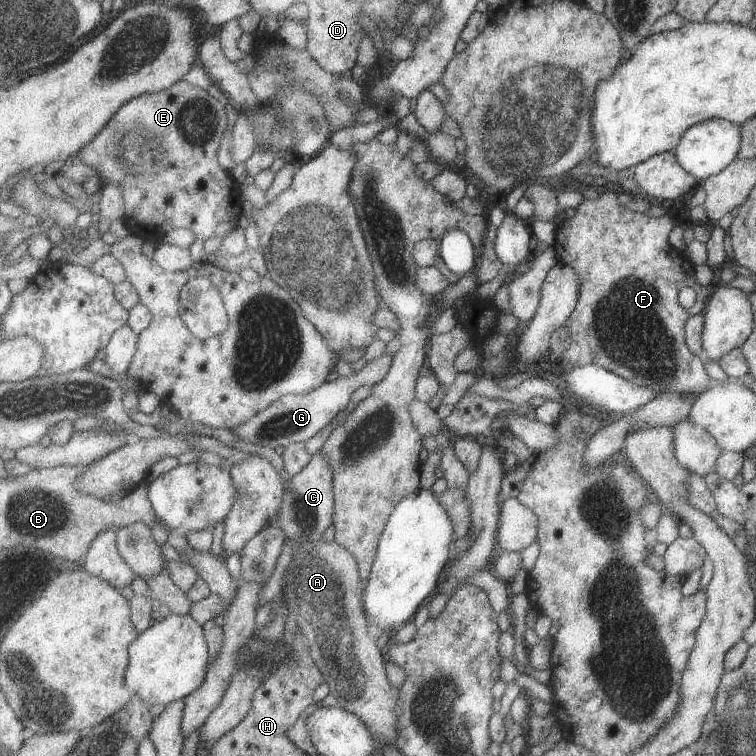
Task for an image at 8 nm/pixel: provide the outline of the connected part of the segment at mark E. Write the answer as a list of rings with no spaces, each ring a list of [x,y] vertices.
[[[185,80],[175,83],[171,88],[158,93],[145,93],[144,95],[133,98],[125,106],[121,107],[121,110],[113,116],[112,120],[104,126],[103,130],[93,140],[84,146],[83,150],[78,152],[78,156],[81,157],[85,163],[89,163],[100,173],[103,186],[118,185],[122,188],[124,194],[124,201],[126,204],[126,213],[123,218],[123,222],[129,233],[139,235],[141,238],[153,242],[162,242],[165,240],[169,232],[177,229],[189,229],[193,230],[199,239],[207,240],[216,236],[218,239],[224,238],[225,235],[233,232],[239,224],[239,218],[244,214],[244,208],[239,202],[233,200],[233,190],[238,188],[238,184],[233,182],[233,178],[225,172],[225,168],[221,166],[220,159],[218,158],[218,150],[222,143],[222,136],[227,130],[227,111],[225,110],[224,103],[211,96],[211,93],[207,92],[207,89],[194,86]]]

